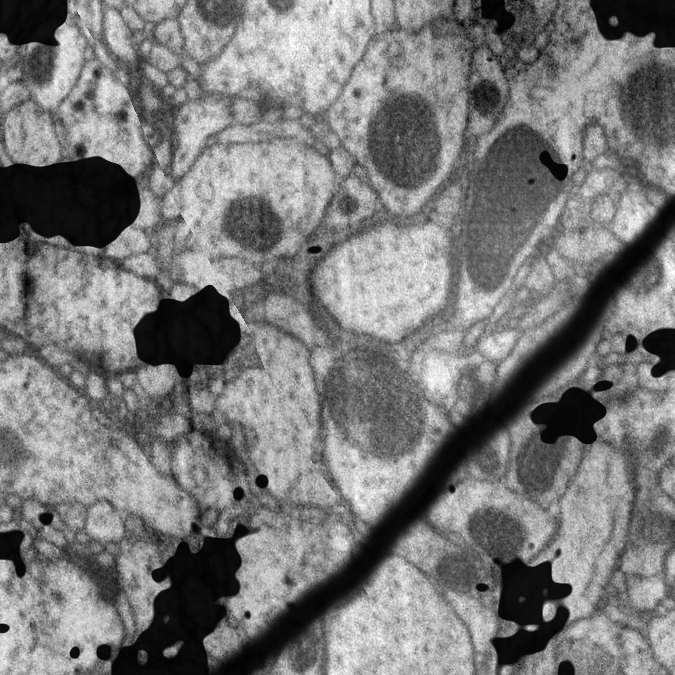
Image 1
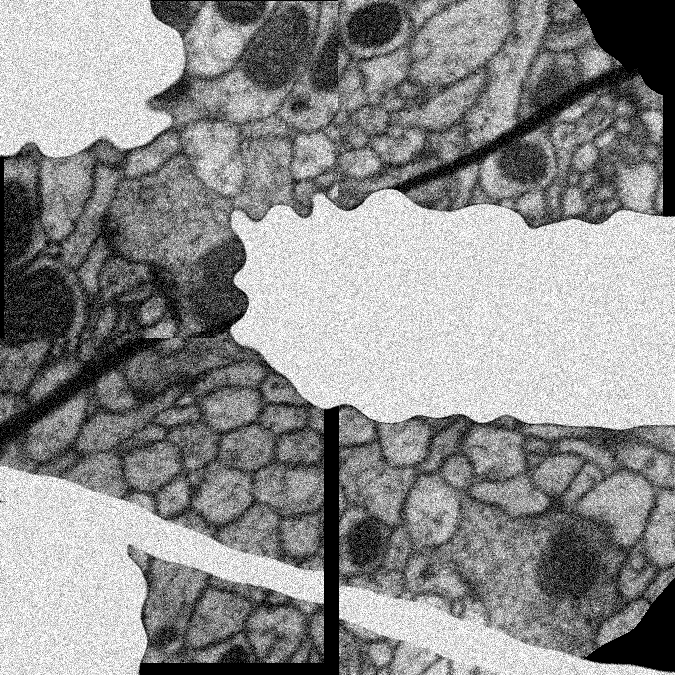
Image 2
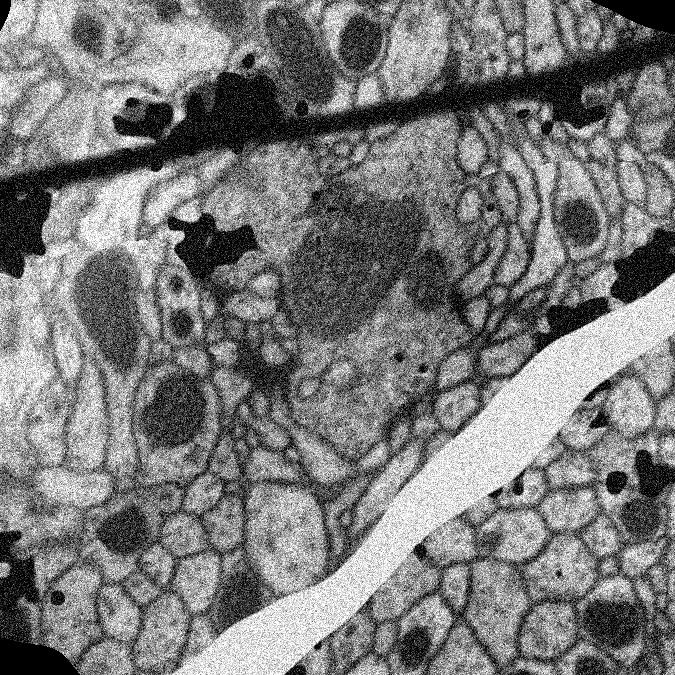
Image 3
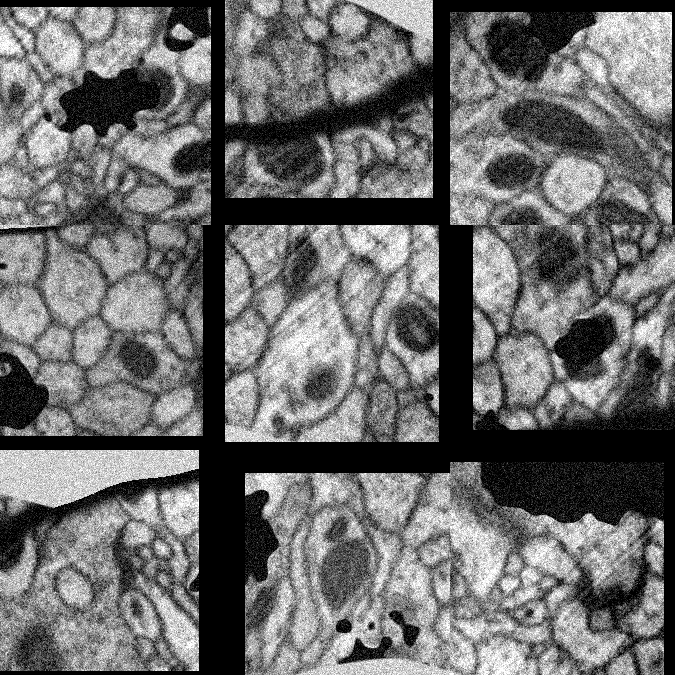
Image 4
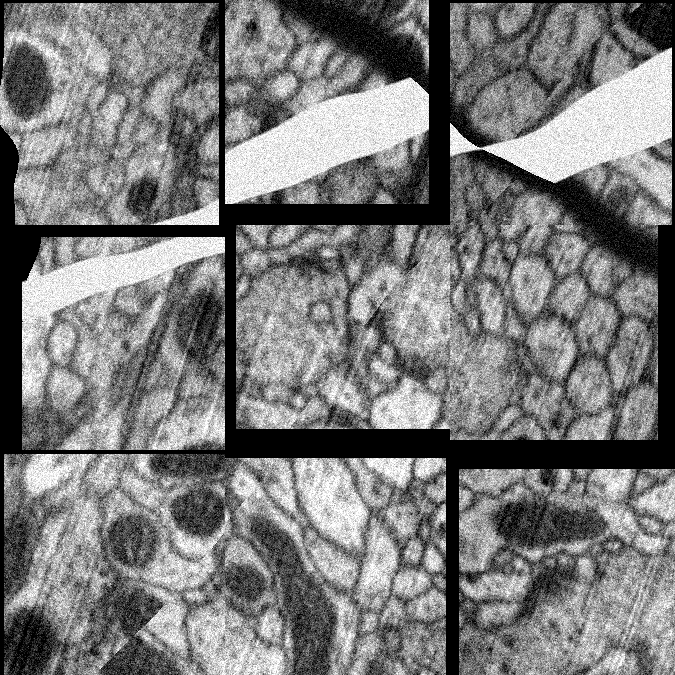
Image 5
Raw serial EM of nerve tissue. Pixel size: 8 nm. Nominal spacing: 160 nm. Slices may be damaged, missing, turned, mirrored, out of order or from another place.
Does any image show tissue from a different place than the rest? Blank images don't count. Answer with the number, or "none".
1

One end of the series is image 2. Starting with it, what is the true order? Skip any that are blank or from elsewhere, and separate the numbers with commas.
2, 3, 4, 5

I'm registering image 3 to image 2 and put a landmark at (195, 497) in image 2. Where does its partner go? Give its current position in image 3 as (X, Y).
(474, 555)

